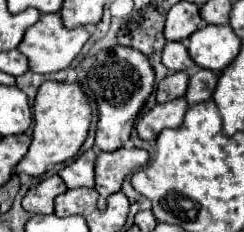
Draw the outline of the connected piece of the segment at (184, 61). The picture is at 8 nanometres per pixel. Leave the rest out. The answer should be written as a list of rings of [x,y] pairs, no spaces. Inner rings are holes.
[[[169,42],[163,50],[163,64],[169,68],[169,72],[179,72],[189,70],[193,66],[193,60],[189,58],[183,42]]]

